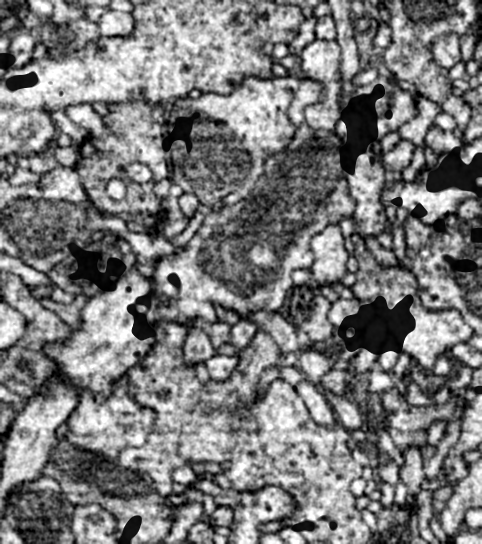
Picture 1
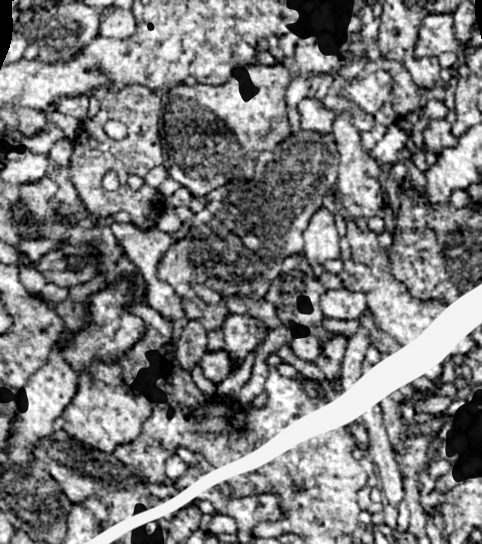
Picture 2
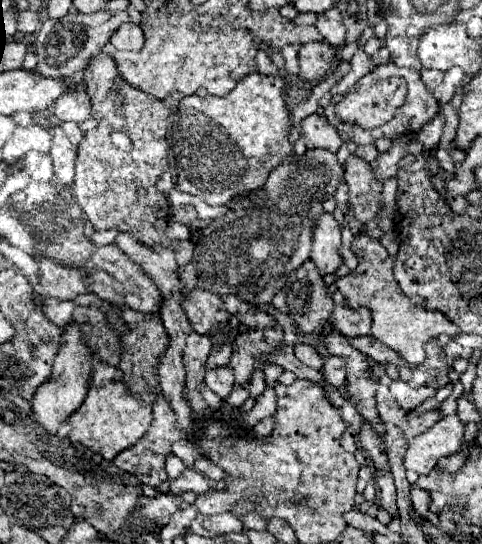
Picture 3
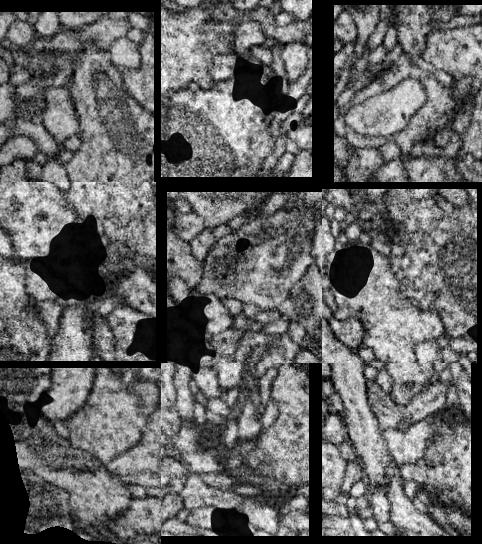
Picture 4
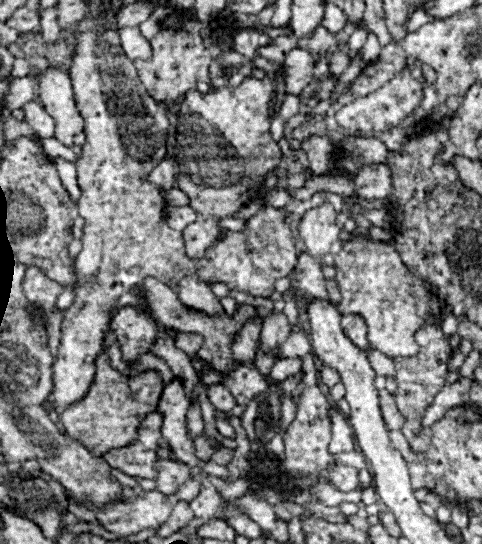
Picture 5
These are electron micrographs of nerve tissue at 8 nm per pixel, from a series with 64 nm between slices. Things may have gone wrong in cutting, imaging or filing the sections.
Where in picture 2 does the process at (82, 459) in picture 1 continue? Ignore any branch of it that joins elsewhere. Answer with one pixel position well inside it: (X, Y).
(83, 471)

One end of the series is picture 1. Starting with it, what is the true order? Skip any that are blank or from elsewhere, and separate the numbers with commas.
1, 2, 3, 4, 5

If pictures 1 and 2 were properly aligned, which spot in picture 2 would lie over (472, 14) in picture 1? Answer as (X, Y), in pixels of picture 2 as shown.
(463, 0)

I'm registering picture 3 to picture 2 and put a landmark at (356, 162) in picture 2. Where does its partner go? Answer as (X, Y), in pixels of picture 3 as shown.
(363, 173)

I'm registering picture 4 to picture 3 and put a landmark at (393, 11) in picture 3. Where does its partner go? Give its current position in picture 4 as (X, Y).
(405, 15)

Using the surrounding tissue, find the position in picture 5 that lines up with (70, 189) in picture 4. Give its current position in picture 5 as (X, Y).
(75, 191)

